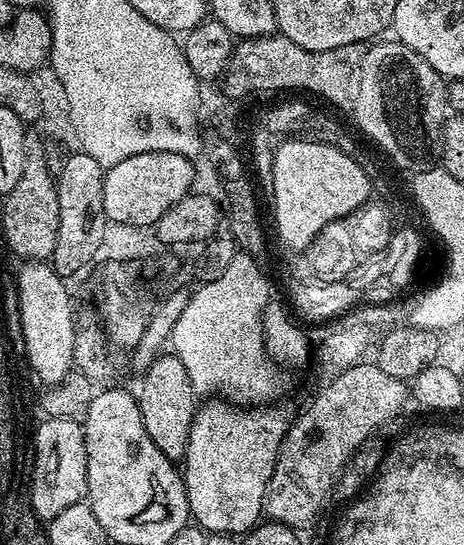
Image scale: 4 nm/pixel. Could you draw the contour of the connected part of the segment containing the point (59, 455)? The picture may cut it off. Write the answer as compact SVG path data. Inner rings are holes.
M45 417L35 432L35 458L32 466L33 512L40 520L58 516L70 504L85 501L88 493L88 465L84 427L75 418Z

